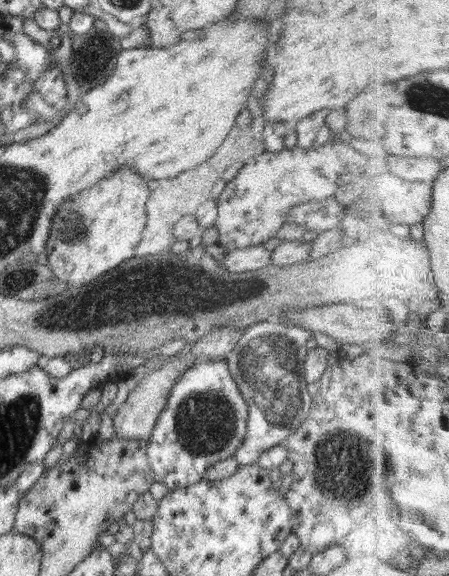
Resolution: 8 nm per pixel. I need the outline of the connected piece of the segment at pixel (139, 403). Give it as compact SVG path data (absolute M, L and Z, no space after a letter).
M192 355L182 358L170 358L166 363L162 363L157 369L150 371L149 374L143 376L137 386L128 394L128 398L116 410L115 415L111 417L110 422L113 423L115 436L118 440L132 440L132 442L148 441L150 434L154 430L156 420L166 406L171 388L178 381L178 377L182 372L196 364L198 359Z

